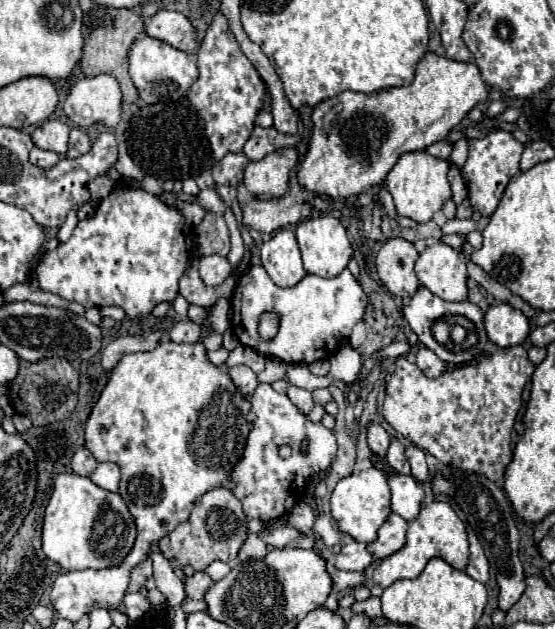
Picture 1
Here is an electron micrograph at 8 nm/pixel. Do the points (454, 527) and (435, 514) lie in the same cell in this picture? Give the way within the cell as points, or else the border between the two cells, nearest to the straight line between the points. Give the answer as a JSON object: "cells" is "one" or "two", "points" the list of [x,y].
{"cells":"one","points":[[445,512]]}

